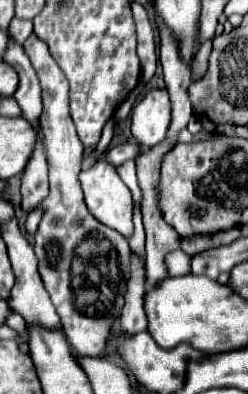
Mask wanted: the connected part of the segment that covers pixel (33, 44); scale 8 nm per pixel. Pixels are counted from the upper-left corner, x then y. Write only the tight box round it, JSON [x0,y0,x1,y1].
[22,35,128,357]

